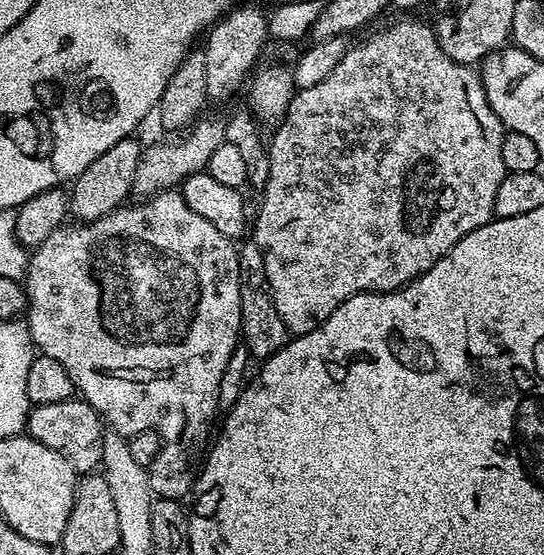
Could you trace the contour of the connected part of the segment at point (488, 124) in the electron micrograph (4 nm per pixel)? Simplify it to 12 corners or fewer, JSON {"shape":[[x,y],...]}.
{"shape":[[432,23],[294,95],[255,239],[293,336],[494,219],[507,129]]}

